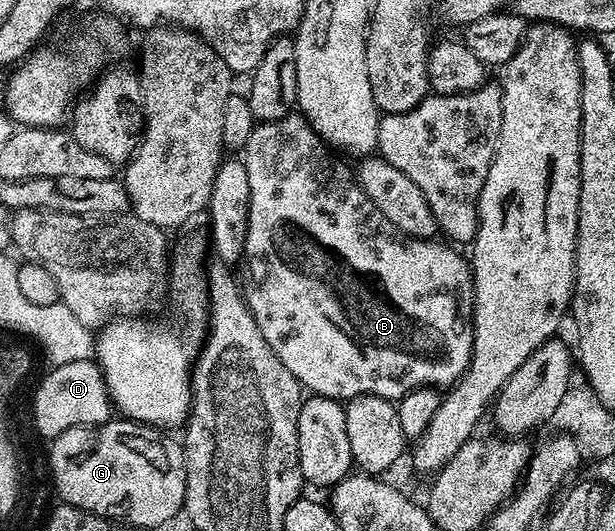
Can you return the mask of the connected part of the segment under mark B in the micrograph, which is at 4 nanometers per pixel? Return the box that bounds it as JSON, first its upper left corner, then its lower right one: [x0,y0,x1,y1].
[241,112,475,400]

